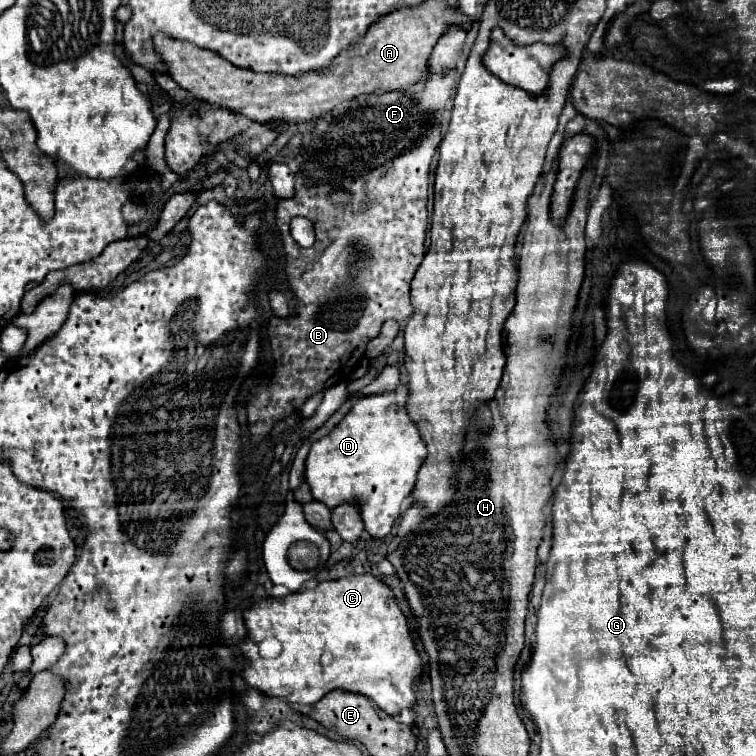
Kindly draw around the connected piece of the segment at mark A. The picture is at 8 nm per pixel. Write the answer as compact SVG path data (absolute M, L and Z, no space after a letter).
M425 2L415 8L400 8L372 24L371 32L367 32L367 36L353 48L341 52L329 68L303 72L297 76L257 74L253 70L237 68L217 52L169 38L167 34L155 36L155 50L167 64L169 76L193 98L213 106L225 106L261 124L271 120L299 124L317 120L333 106L353 100L359 94L409 88L425 80L433 46L449 26L459 24L469 32L473 20L465 18L459 8L451 8L447 2Z

